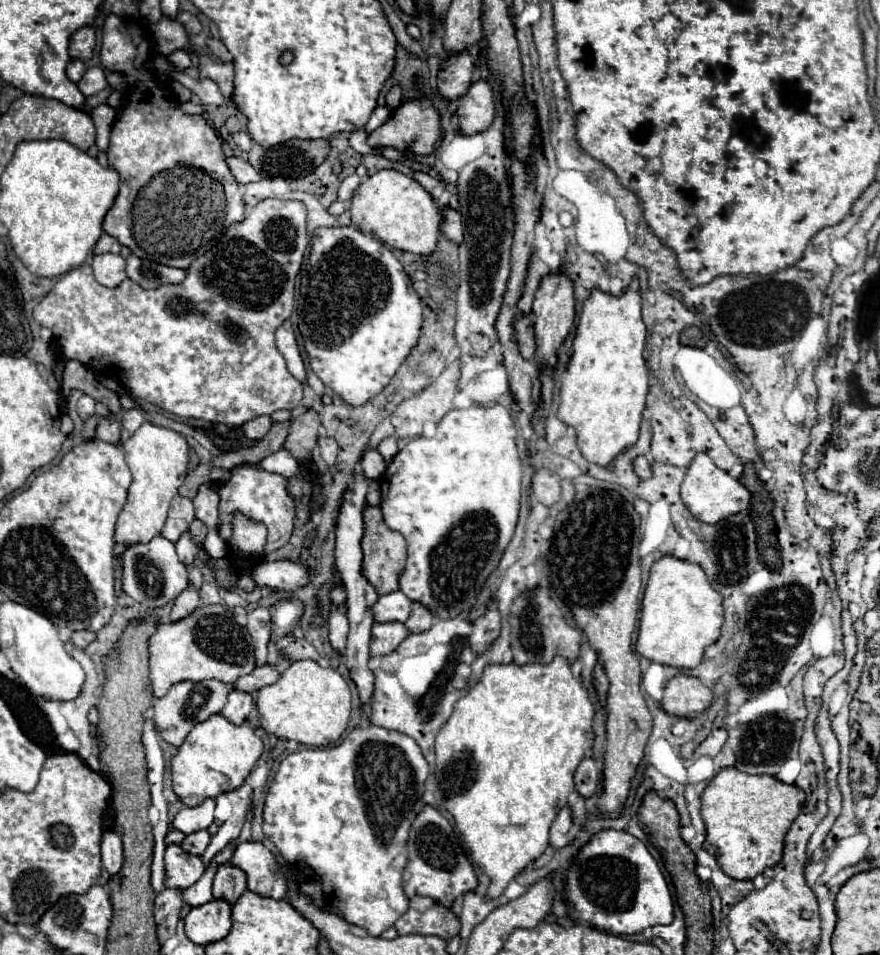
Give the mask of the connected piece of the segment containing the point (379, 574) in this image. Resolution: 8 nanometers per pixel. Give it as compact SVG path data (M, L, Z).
M366 506L364 528L364 576L374 584L378 594L390 594L398 590L398 576L406 562L406 542L402 534L396 534L394 530L388 530L388 526L384 526L380 508Z

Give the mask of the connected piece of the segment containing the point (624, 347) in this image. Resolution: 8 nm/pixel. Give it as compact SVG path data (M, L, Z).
M634 278L628 290L618 298L602 290L592 290L578 318L558 406L558 418L576 430L580 452L592 464L612 466L612 460L638 440L648 394L644 346L646 326L640 316L638 278Z

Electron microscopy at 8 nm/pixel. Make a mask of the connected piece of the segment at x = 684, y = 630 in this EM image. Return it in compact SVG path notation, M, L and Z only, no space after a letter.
M664 556L652 564L642 598L640 630L636 640L640 656L672 668L696 668L702 662L706 646L718 640L722 622L722 598L716 590L712 590L700 566L674 556Z

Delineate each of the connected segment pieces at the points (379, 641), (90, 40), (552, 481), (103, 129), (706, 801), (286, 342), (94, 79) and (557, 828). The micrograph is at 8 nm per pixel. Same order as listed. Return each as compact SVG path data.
M402 622L374 624L372 638L370 638L370 656L386 656L394 652L408 634L410 632Z
M84 26L78 32L74 32L70 38L70 48L68 48L70 58L90 60L94 46L96 46L96 32L92 26Z
M540 468L532 476L532 492L536 494L538 502L544 506L552 506L560 500L560 478L552 470Z
M98 104L92 108L92 118L96 122L96 146L100 152L108 150L108 136L114 124L114 108L108 104Z
M724 768L710 780L700 796L700 814L706 824L706 840L702 846L718 860L726 876L752 880L756 874L780 862L784 834L800 814L804 798L798 786L784 784L774 776L752 776L736 768Z
M286 320L286 322L276 330L276 348L278 348L280 354L284 356L286 366L288 366L288 372L290 372L296 380L300 380L300 382L304 384L304 382L306 382L306 368L304 368L304 362L302 362L302 356L300 356L300 350L298 350L296 336L294 336L294 330L292 330L290 320Z
M94 66L94 68L88 68L86 74L82 76L82 80L78 82L78 88L84 96L92 96L100 90L106 88L106 76L104 76L104 70Z
M562 808L556 816L556 820L552 822L552 828L550 828L550 846L554 850L564 848L570 842L570 830L572 830L570 808Z

